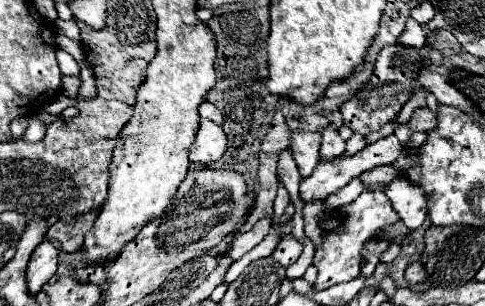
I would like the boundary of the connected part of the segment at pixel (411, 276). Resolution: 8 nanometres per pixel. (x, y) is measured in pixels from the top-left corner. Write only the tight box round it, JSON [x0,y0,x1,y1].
[405,261,427,285]

